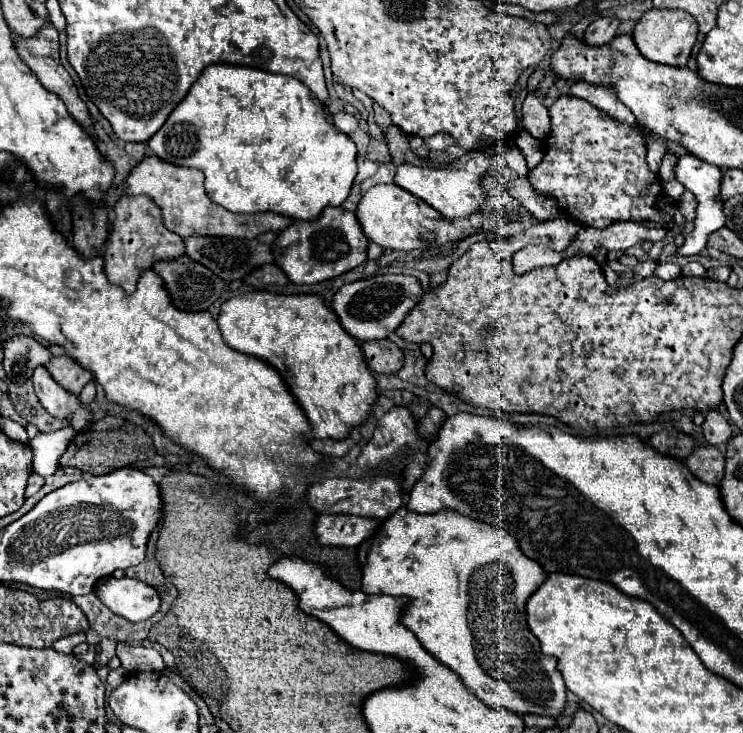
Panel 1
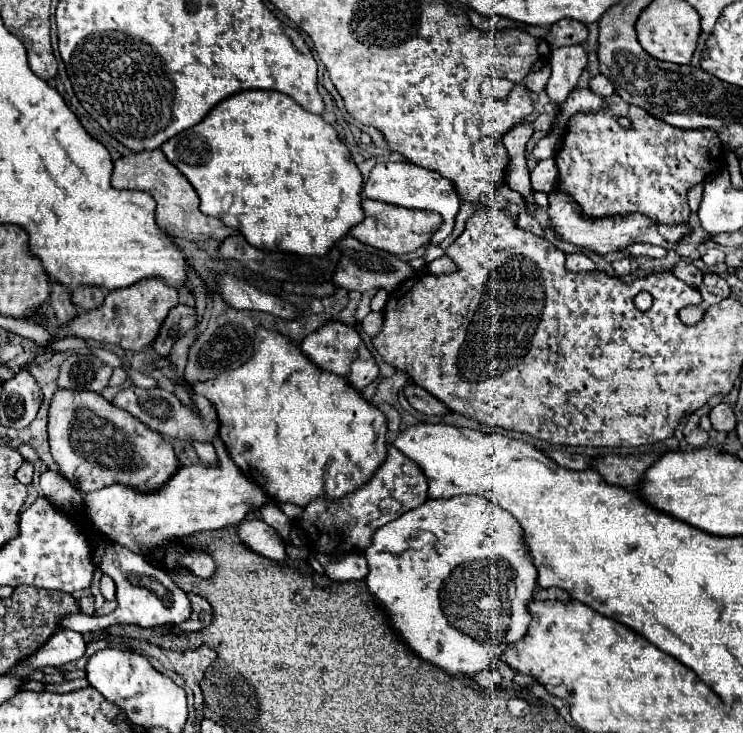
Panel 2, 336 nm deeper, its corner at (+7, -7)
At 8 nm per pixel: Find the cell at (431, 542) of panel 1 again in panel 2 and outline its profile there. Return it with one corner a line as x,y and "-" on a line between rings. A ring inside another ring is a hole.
481,496
427,500
419,508
389,522
385,528
379,528
365,558
369,562
365,582
381,608
389,614
393,628
421,658
441,666
449,674
475,674
479,670
489,670
493,658
503,652
503,646
521,640
527,632
531,622
527,604
537,584
537,568
525,550
519,522
509,512
-
423,530
435,534
437,542
417,552
409,550
407,540
411,534

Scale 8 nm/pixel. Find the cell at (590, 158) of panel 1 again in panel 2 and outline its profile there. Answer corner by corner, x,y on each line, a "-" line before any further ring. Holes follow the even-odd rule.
617,94
605,98
605,110
577,112
573,118
569,118
563,146
557,152
555,162
559,168
559,190
571,194
587,216
603,218
641,212
663,224
687,222
691,214
687,204
689,188
705,182
725,164
721,140
717,138
717,134
713,134
713,130
677,130
675,126
653,118
651,114
647,114
647,110
623,102
-
621,116
627,116
633,126
621,128
617,122

